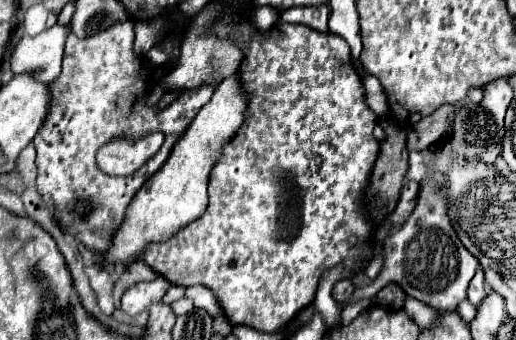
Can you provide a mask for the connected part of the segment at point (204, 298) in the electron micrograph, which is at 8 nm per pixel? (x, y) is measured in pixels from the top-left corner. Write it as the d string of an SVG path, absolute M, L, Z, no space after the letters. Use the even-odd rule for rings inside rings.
M192 286L186 288L186 296L194 300L194 304L198 308L204 308L206 312L210 312L210 316L222 316L222 308L218 308L218 300L214 300L214 292L210 292L208 288L202 286Z

